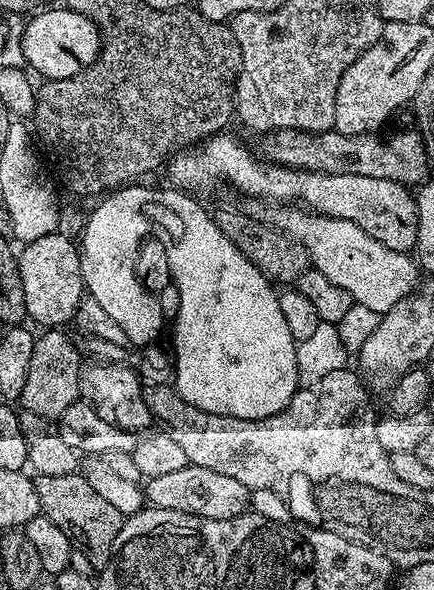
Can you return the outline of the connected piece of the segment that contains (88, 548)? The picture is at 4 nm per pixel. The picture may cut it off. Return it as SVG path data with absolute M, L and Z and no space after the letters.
M80 473L67 476L36 476L33 483L39 496L41 514L49 518L51 524L56 524L76 549L85 553L94 568L107 565L113 554L115 536L119 536L123 521L119 508L114 508L113 505L107 504L107 500L103 500L103 496L98 496L95 488L91 488L91 484L87 484L87 480Z

